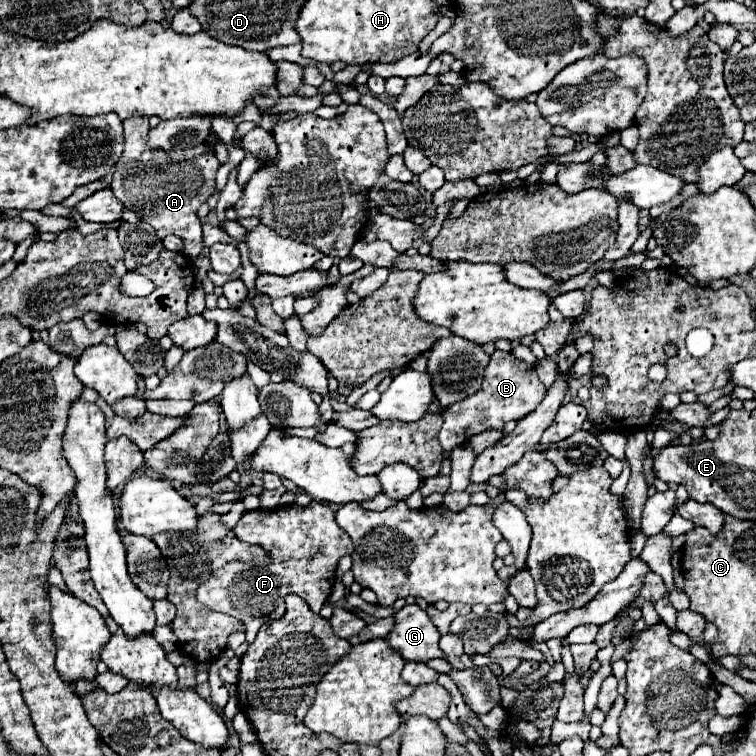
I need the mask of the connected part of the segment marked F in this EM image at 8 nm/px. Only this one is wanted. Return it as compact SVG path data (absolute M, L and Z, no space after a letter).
M310 502L308 506L280 506L274 510L254 510L244 512L244 516L234 526L238 540L248 544L258 544L266 550L268 560L262 564L248 562L228 562L218 568L200 588L198 600L210 610L234 616L246 626L246 642L252 644L258 630L270 620L282 618L286 612L284 598L288 594L298 594L312 612L320 612L336 580L336 564L342 556L352 554L354 546L350 536L338 528L334 520L336 512L330 504Z

